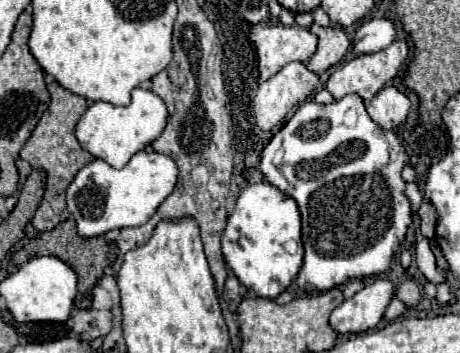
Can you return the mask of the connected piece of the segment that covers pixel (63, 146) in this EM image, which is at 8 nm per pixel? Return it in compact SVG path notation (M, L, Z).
M52 81L48 85L48 91L50 91L50 97L52 97L50 107L46 109L46 113L38 121L38 127L34 129L34 133L28 139L26 147L22 147L22 151L20 151L20 157L26 159L32 167L40 167L40 169L44 169L48 173L48 189L46 189L44 199L42 199L40 207L38 207L34 219L32 219L32 223L34 223L34 227L38 231L50 231L58 223L62 223L62 221L66 221L70 217L70 213L66 209L66 199L64 199L66 189L72 183L72 179L76 177L76 173L86 163L90 163L94 159L88 151L84 151L80 147L80 143L78 143L76 135L74 135L74 127L76 127L80 115L88 109L86 99L80 97L80 95L70 93L68 89L64 89L56 81Z

